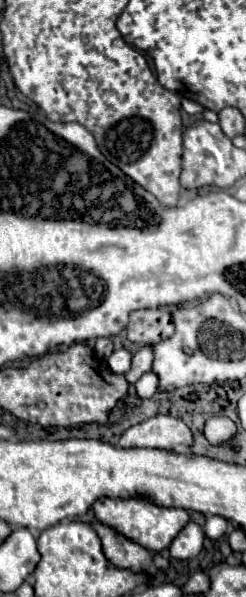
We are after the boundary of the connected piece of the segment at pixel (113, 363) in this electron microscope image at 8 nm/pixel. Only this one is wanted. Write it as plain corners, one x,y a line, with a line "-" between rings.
116,349
110,357
108,357
108,367
114,371
114,373
128,373
130,369
130,361
132,361
132,355
130,351
126,349

